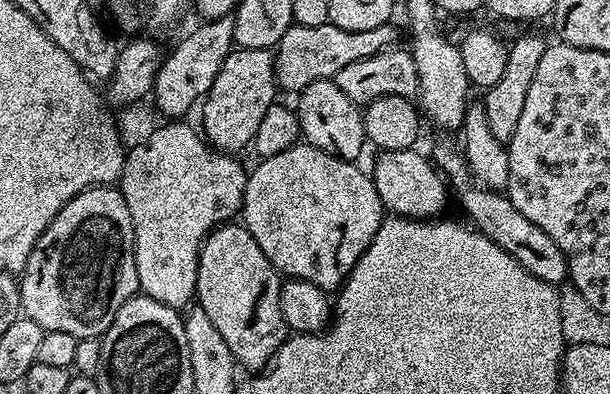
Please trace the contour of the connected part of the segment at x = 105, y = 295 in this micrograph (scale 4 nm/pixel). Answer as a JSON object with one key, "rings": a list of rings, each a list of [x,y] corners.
{"rings":[[[94,185],[80,191],[43,229],[31,249],[24,271],[19,275],[21,311],[24,318],[35,321],[44,331],[71,333],[77,339],[96,339],[115,321],[115,313],[131,296],[138,294],[139,277],[135,269],[133,226],[120,190],[113,185]]]}

